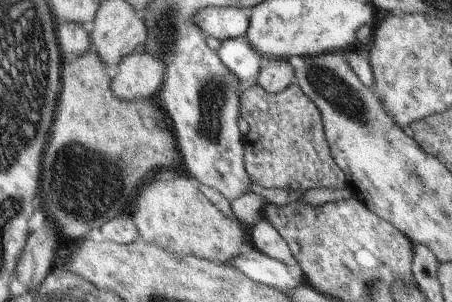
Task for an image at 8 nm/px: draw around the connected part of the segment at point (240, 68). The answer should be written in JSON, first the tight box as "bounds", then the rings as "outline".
{"bounds":[216,36,264,84],"outline":[[[246,36],[222,39],[216,52],[241,84],[256,84],[264,58]]]}

